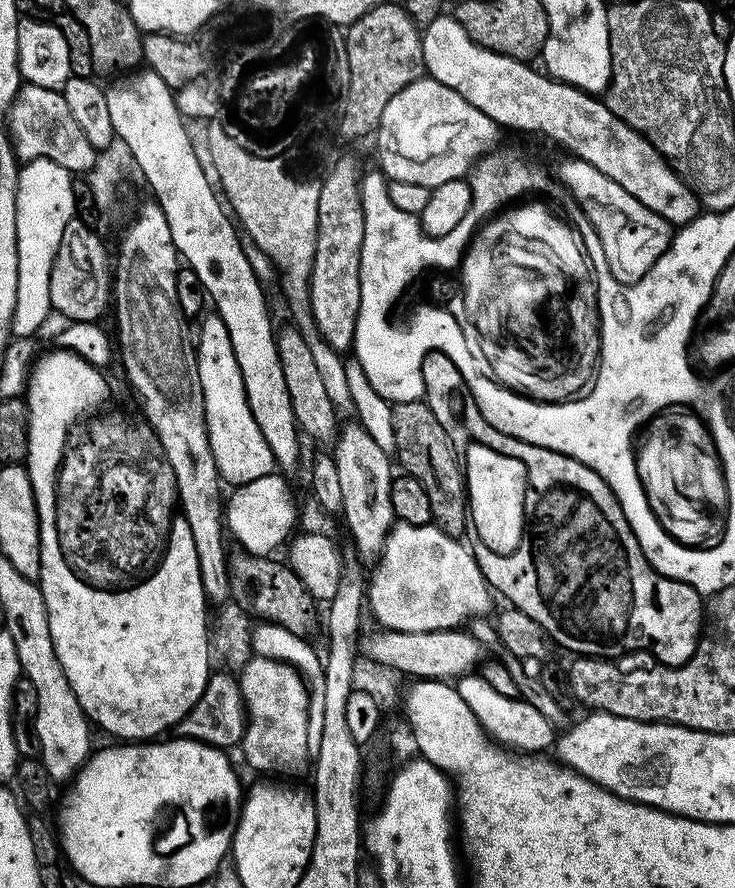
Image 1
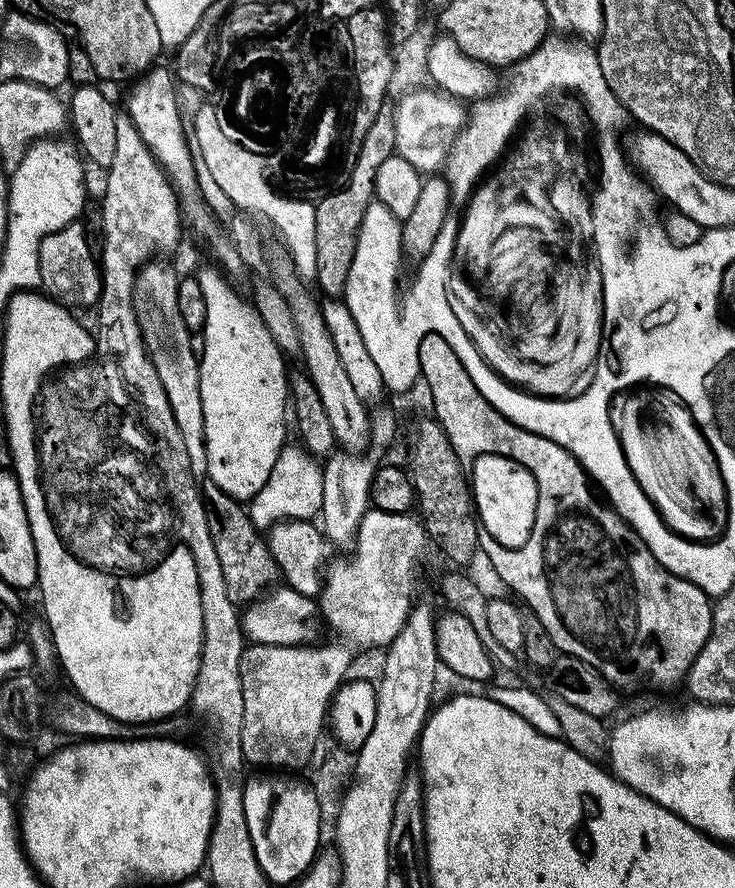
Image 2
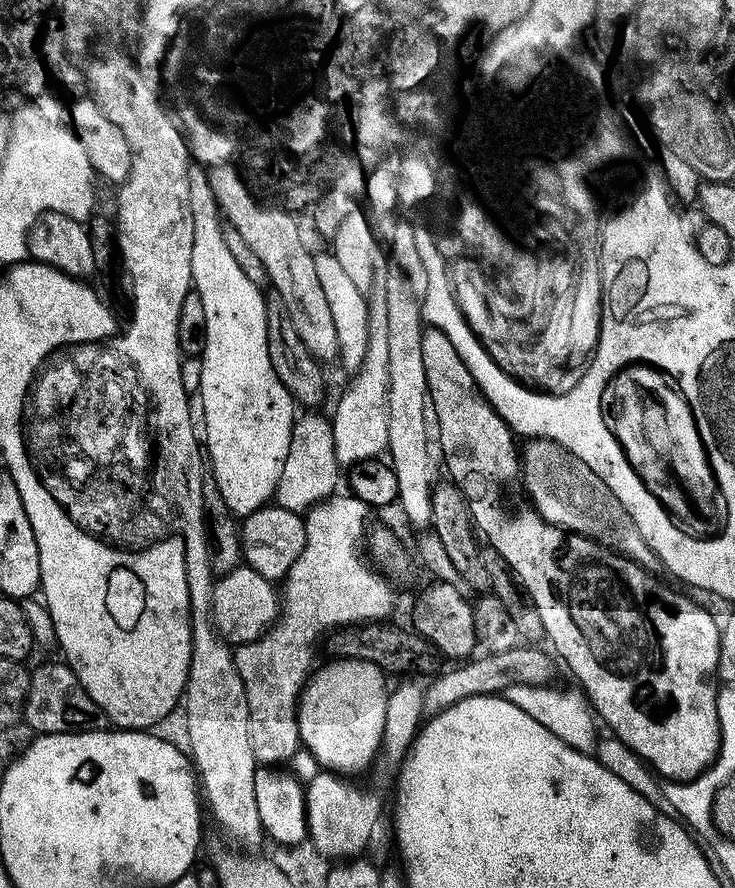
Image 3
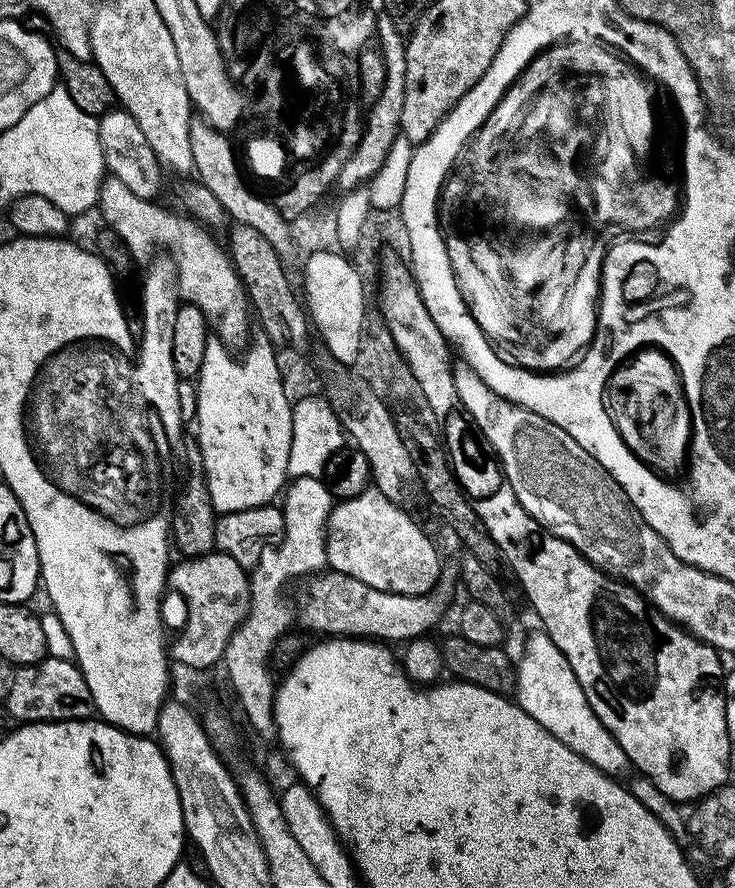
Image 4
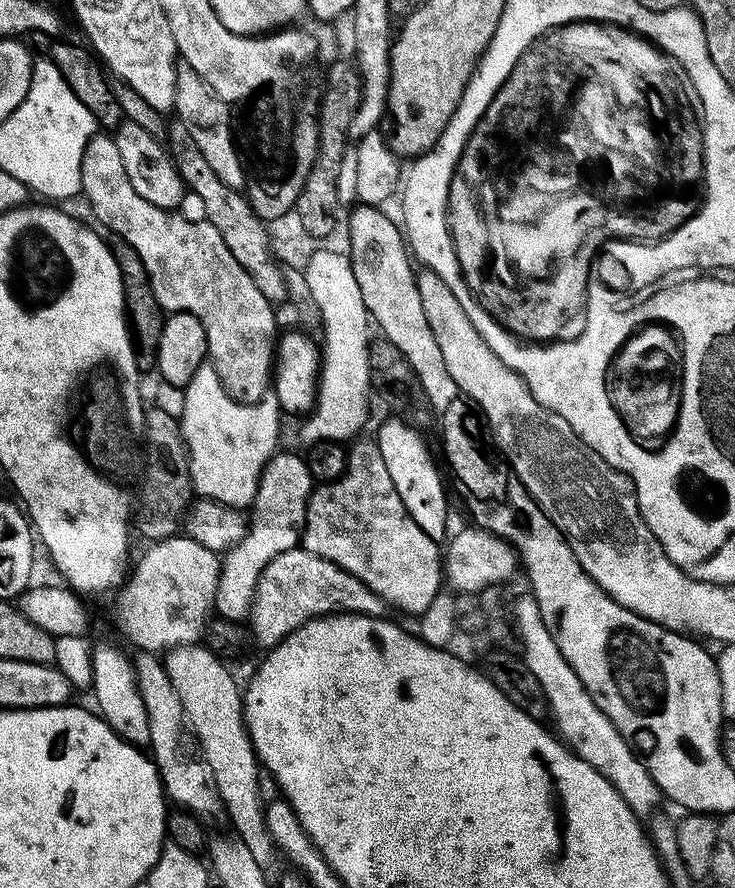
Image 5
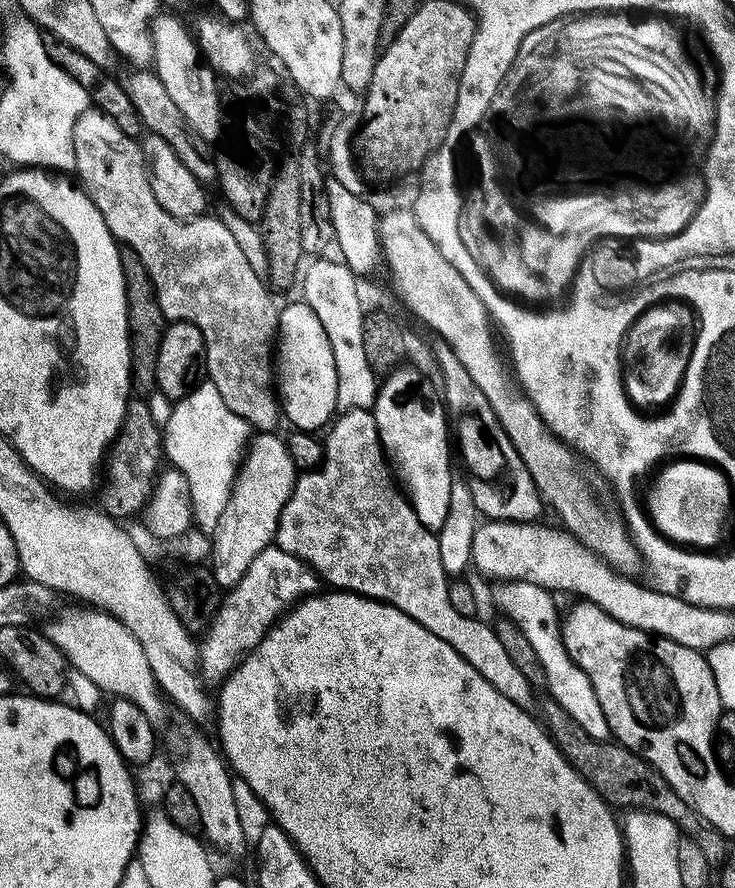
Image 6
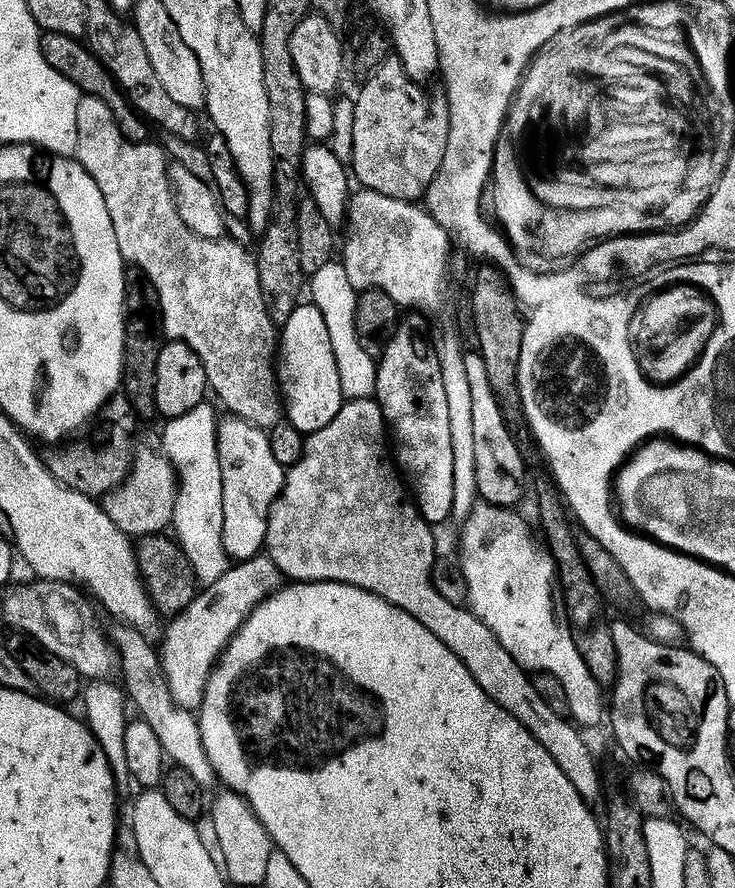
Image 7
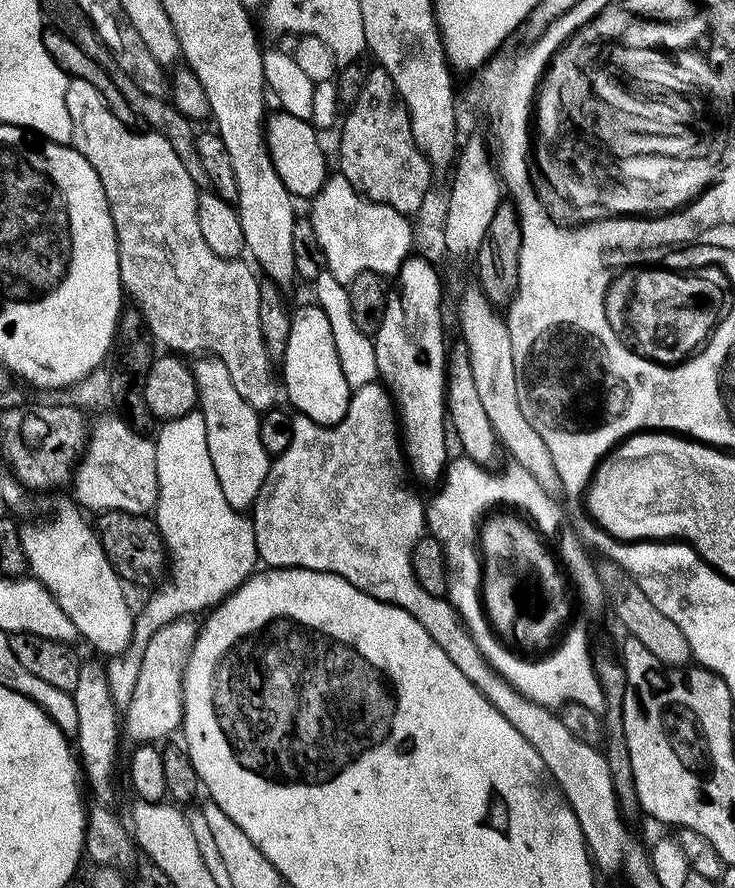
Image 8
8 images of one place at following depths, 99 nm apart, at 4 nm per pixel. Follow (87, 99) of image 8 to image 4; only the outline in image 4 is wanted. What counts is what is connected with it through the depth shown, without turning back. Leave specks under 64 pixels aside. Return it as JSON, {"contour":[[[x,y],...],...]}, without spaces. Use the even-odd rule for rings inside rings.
{"contour":[[[109,175],[100,183],[98,212],[104,215],[103,223],[126,242],[133,257],[140,258],[147,248],[161,244],[164,248],[177,248],[174,263],[176,266],[176,287],[181,301],[196,304],[205,316],[214,321],[216,328],[225,341],[236,340],[244,332],[244,311],[250,305],[246,299],[244,285],[236,269],[223,255],[219,256],[212,248],[207,248],[209,233],[191,218],[167,216],[158,204],[150,200],[140,200],[118,178]]]}

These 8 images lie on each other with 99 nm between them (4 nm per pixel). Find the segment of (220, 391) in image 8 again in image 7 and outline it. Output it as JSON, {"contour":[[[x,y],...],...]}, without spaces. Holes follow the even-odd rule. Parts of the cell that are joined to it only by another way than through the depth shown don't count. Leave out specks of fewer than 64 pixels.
{"contour":[[[225,415],[216,425],[216,449],[218,450],[218,466],[220,478],[218,487],[222,498],[222,546],[233,561],[249,560],[264,547],[268,508],[276,501],[276,496],[284,485],[285,465],[274,458],[270,451],[268,433],[265,429],[249,421],[241,420],[235,415]]]}

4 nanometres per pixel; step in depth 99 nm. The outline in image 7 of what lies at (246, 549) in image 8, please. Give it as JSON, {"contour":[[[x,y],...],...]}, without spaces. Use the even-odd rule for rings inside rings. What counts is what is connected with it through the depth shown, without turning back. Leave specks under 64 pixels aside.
{"contour":[[[201,402],[186,414],[171,417],[165,423],[168,425],[164,428],[162,441],[164,453],[168,455],[168,461],[172,463],[178,481],[170,528],[201,585],[222,578],[230,563],[230,558],[222,546],[222,498],[218,487],[220,467],[216,449],[217,423],[218,416],[212,413],[208,402]]]}

